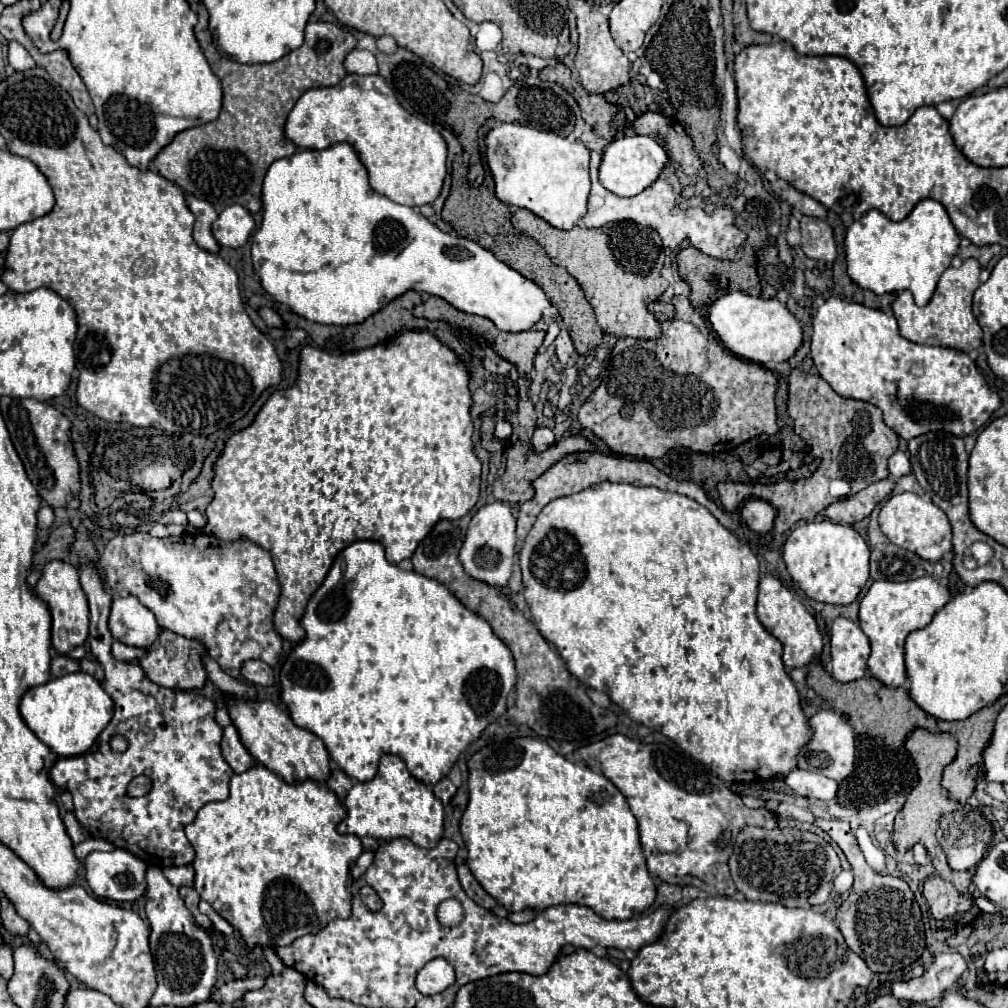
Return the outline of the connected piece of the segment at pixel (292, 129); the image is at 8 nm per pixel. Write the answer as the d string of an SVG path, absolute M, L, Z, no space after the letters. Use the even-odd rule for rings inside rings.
M347 74L344 81L334 87L308 89L292 107L284 125L284 135L300 149L326 149L328 143L350 143L356 149L362 165L368 169L372 189L408 207L432 203L440 195L446 177L446 143L442 135L425 119L402 109L402 105L396 101L394 88L378 74Z

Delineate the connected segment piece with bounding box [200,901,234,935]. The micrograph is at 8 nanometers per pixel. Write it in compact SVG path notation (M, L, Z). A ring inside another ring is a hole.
M200 901L200 911L204 911L208 917L210 917L210 921L214 923L214 927L222 933L222 935L232 935L234 933L234 929L232 929L232 925L228 923L228 921L224 921L206 901Z

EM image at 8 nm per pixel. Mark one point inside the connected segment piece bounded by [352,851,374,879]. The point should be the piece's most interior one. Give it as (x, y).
(365, 859)

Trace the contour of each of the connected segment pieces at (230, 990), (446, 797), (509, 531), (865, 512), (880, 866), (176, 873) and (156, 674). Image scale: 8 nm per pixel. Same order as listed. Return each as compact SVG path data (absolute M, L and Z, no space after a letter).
M252 977L252 979L246 979L246 981L232 981L232 983L216 987L212 991L212 995L210 995L210 1001L216 1001L216 1003L234 1003L234 1001L242 999L242 995L248 989L258 989L262 985L264 985L264 977Z
M442 777L442 779L432 787L432 791L434 791L434 795L436 795L438 799L442 799L442 803L448 803L448 801L454 797L456 787L454 787L454 783L452 783L448 777Z
M502 501L486 503L470 519L470 525L468 525L460 555L458 555L458 559L464 565L464 571L472 579L478 579L492 587L502 589L506 587L512 575L514 553L516 553L516 517L512 515L508 503L502 503Z
M890 477L882 479L846 499L834 501L826 509L822 509L818 515L824 519L830 519L834 523L844 521L848 525L854 525L854 523L866 519L872 513L872 509L892 491L892 487L894 487L894 479L890 479Z
M860 827L856 831L856 839L860 843L860 849L868 861L868 865L876 871L876 873L882 873L886 869L886 855L882 849L878 849L874 843L872 843L872 837L868 835L868 831L864 827Z
M182 865L182 867L164 867L162 869L166 879L174 885L174 887L192 887L194 883L194 867L192 865Z
M162 631L160 633L160 639L156 643L154 649L150 649L148 657L144 657L140 661L142 669L146 671L148 679L162 685L162 687L168 687L168 689L180 689L180 691L188 691L188 689L196 689L196 687L204 687L208 675L206 675L206 669L204 669L204 663L202 663L202 655L208 653L208 649L196 641L196 639L186 639L178 633L172 633L172 631Z

